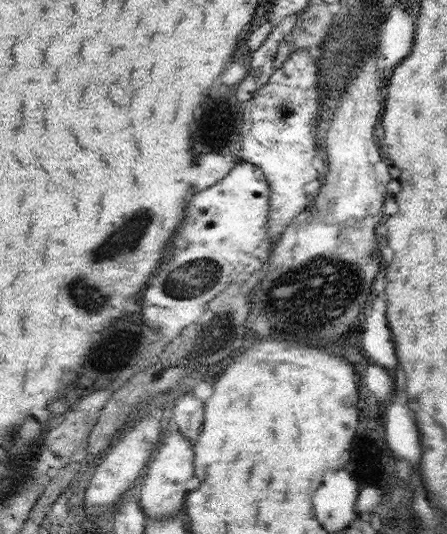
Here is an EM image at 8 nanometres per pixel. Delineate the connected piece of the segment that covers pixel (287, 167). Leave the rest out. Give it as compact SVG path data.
M298 49L290 53L290 57L282 63L280 69L274 69L272 77L268 79L266 85L262 85L254 97L242 107L244 117L242 117L242 127L240 127L240 137L242 137L242 159L244 163L252 163L258 169L262 169L268 187L270 187L270 213L268 213L268 235L272 247L278 243L280 235L288 227L288 223L308 207L306 203L312 203L312 195L304 191L304 185L312 179L316 179L316 169L312 167L312 157L314 157L314 117L318 113L318 89L316 89L316 65L314 59Z

